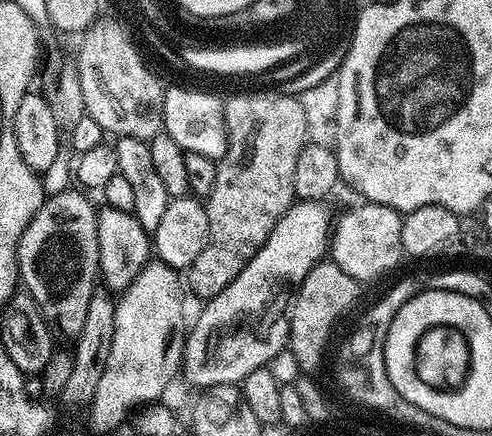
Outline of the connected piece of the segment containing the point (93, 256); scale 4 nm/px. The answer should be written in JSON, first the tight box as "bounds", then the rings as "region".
{"bounds":[17,189,99,341],"region":[[[66,189],[50,194],[45,202],[37,207],[35,217],[23,229],[23,237],[19,237],[17,246],[17,274],[24,290],[39,305],[45,323],[54,336],[61,335],[68,341],[75,341],[79,333],[83,333],[83,321],[87,318],[87,304],[91,301],[91,293],[99,283],[99,229],[97,228],[96,206],[89,204],[89,199],[80,190]]]}

